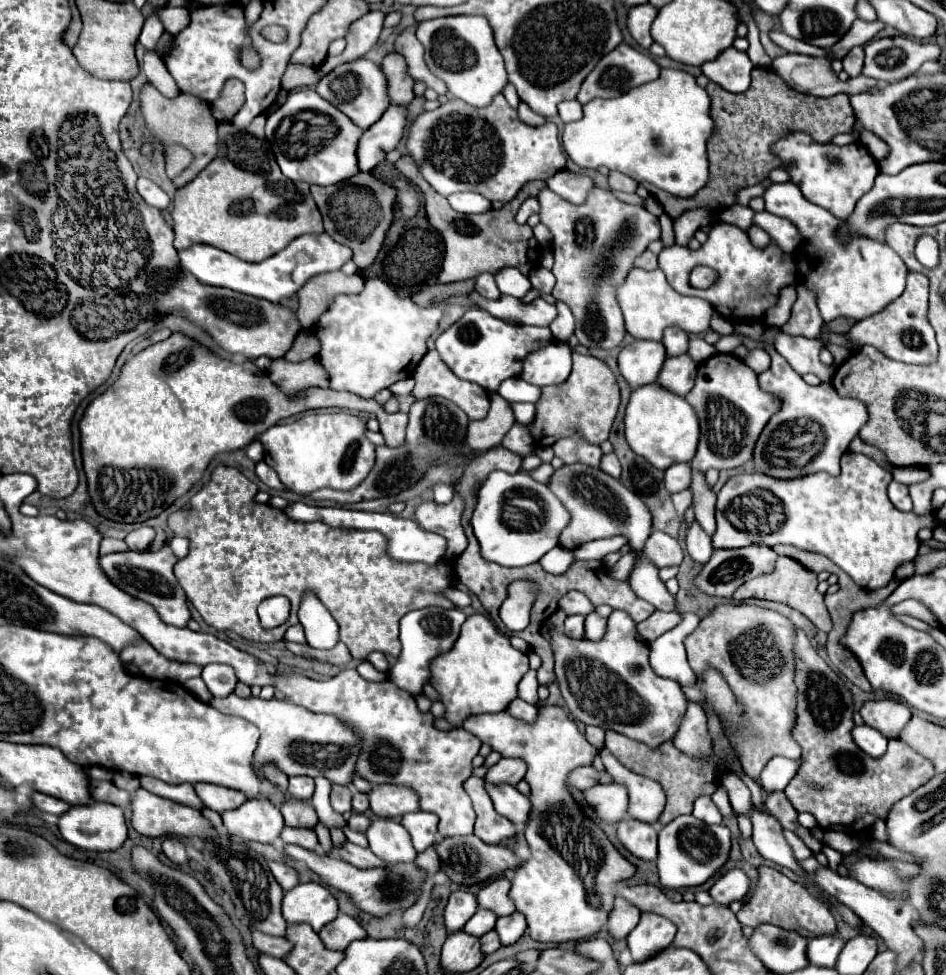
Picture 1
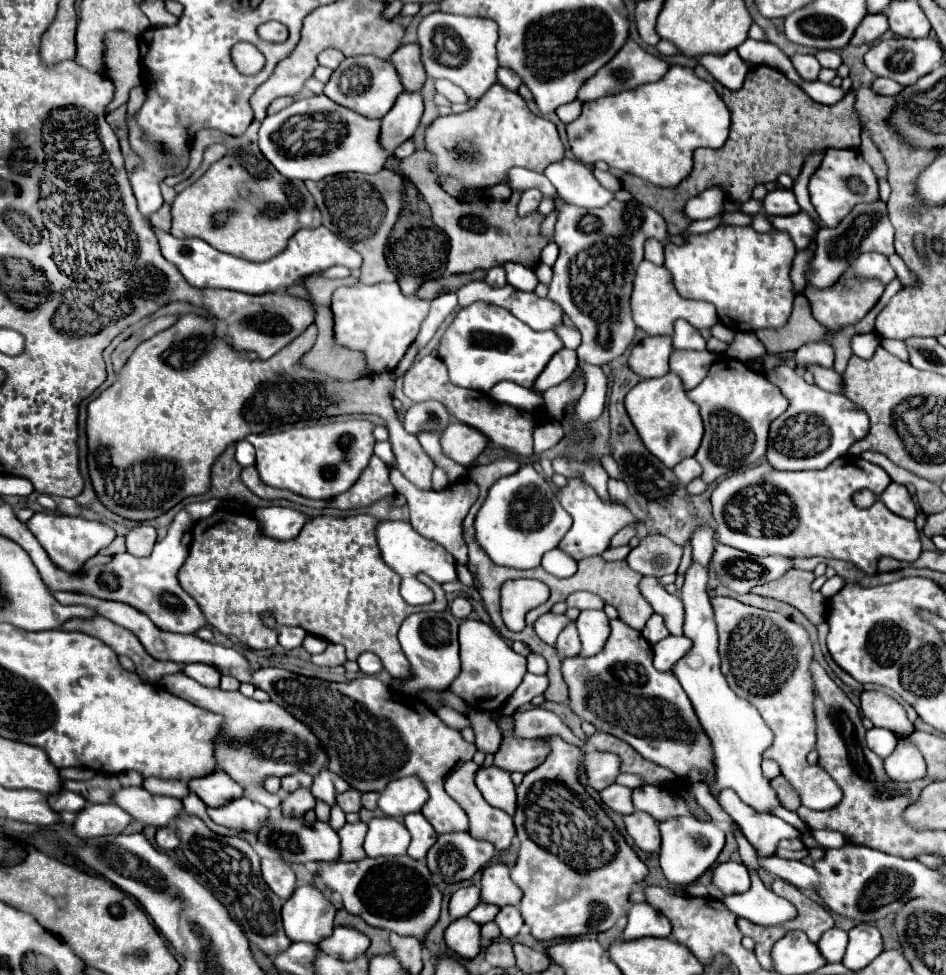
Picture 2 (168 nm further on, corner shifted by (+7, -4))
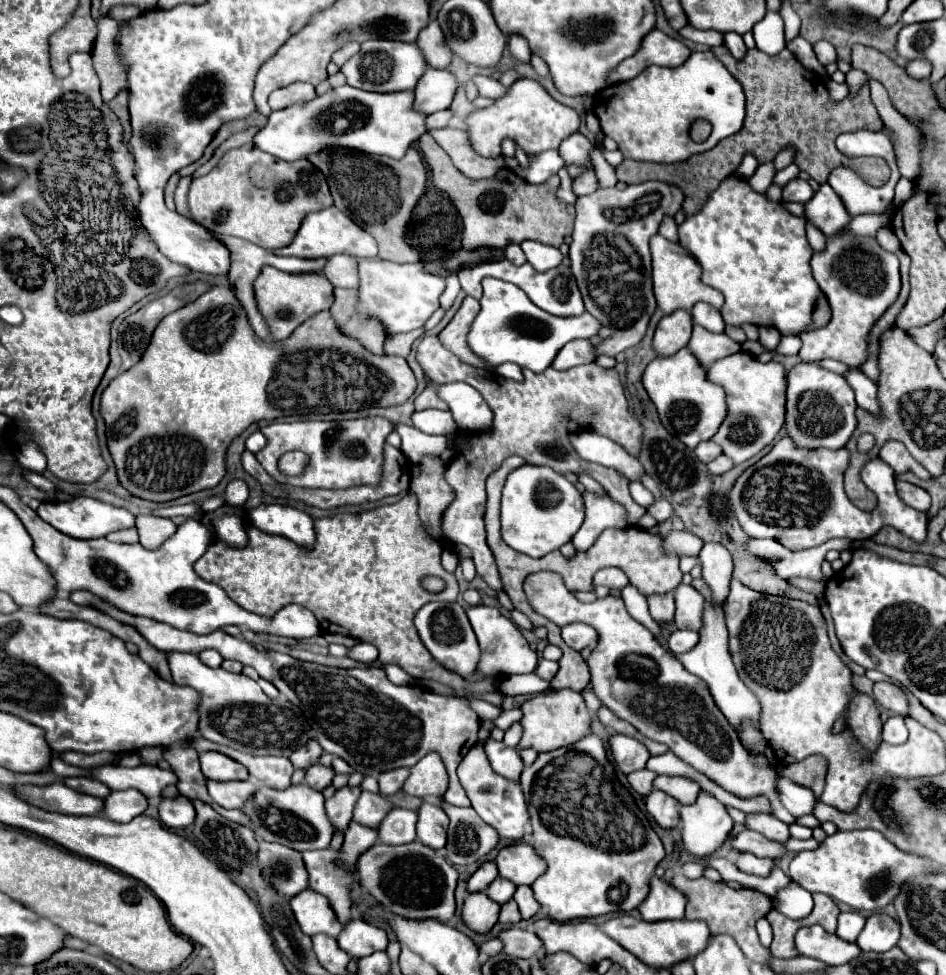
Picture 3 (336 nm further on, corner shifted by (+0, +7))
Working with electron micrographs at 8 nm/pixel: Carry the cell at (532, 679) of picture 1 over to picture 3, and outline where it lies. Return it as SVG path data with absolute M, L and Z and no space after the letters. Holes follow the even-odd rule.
M541 660L539 662L539 666L537 666L537 670L535 670L535 674L539 676L539 678L543 678L543 680L551 680L555 674L557 674L557 662L551 662L551 660Z

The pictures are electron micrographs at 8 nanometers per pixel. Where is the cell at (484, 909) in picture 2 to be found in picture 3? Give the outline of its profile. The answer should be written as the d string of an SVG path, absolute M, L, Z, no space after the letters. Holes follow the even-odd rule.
M501 876L493 882L493 884L489 884L489 888L485 890L487 892L487 896L489 898L493 898L495 902L499 902L499 904L505 904L507 900L511 900L513 898L513 894L515 894L515 884L511 884L511 880L503 880Z

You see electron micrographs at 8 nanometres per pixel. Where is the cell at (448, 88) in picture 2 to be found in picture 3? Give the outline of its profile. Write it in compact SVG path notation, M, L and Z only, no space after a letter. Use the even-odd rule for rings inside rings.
M475 76L473 82L477 84L479 94L487 98L499 98L507 92L507 86L503 86L497 78L491 78L491 76Z

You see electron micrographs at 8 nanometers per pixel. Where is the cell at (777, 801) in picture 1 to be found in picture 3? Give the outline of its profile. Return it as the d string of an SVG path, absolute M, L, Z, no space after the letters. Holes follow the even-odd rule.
M809 756L797 764L785 766L781 770L785 778L789 778L795 784L801 784L805 788L811 788L815 796L821 796L825 788L825 776L827 776L827 760L823 756Z

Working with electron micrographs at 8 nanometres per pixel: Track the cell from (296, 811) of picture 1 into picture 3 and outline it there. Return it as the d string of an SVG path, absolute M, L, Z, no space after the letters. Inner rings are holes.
M313 764L309 770L307 770L307 776L305 776L305 784L315 788L315 790L323 790L331 784L335 776L335 770L329 768L329 766L323 766L323 764Z

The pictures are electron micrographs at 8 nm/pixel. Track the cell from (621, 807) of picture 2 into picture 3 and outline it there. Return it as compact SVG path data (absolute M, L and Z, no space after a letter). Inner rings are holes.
M639 770L639 772L631 772L629 774L629 784L639 792L639 794L643 794L643 796L647 796L653 788L651 788L651 784L653 784L653 780L655 780L655 772L651 772L651 770Z

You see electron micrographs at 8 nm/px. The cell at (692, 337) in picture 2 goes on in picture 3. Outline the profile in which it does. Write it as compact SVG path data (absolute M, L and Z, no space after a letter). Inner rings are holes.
M695 304L691 308L691 314L693 314L693 322L711 330L711 332L723 332L725 330L725 322L721 318L721 312L717 308L711 308L711 304Z

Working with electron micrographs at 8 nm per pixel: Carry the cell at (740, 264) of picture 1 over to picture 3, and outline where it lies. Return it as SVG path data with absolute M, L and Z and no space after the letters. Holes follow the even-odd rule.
M739 176L725 178L715 192L703 202L703 208L691 214L679 226L679 242L691 250L695 260L703 268L701 280L713 288L717 288L725 296L725 304L721 308L723 320L729 326L755 324L755 326L773 326L783 336L797 336L813 324L815 300L823 294L819 284L811 274L809 260L813 250L805 236L805 218L793 216L783 202L773 202L765 194L755 192L747 180Z

